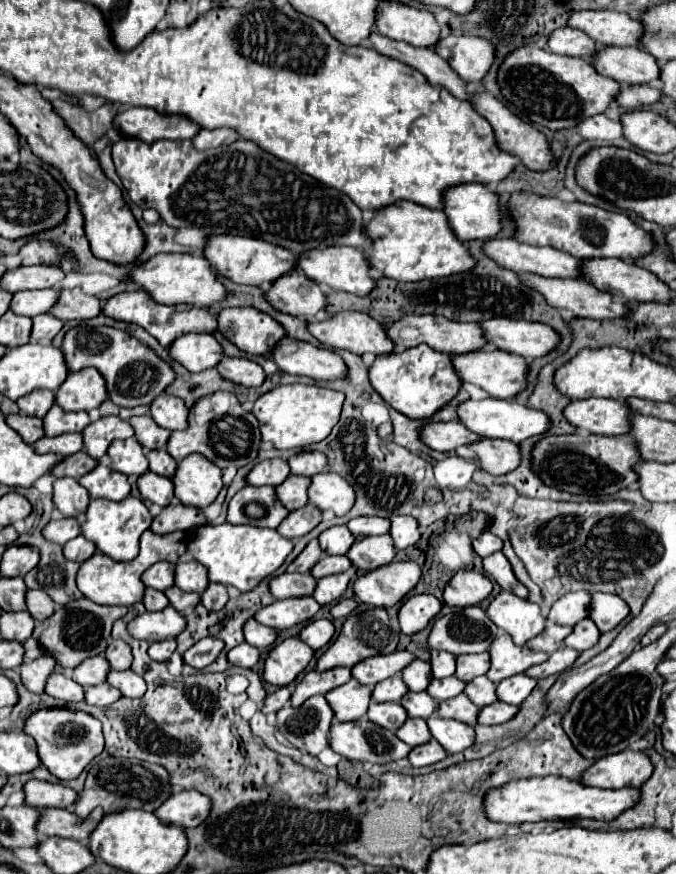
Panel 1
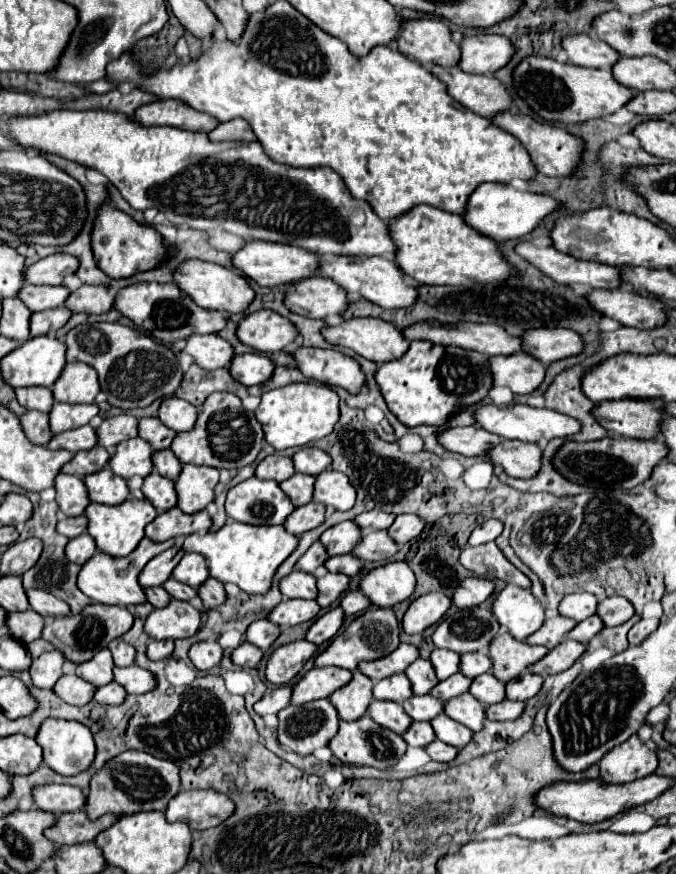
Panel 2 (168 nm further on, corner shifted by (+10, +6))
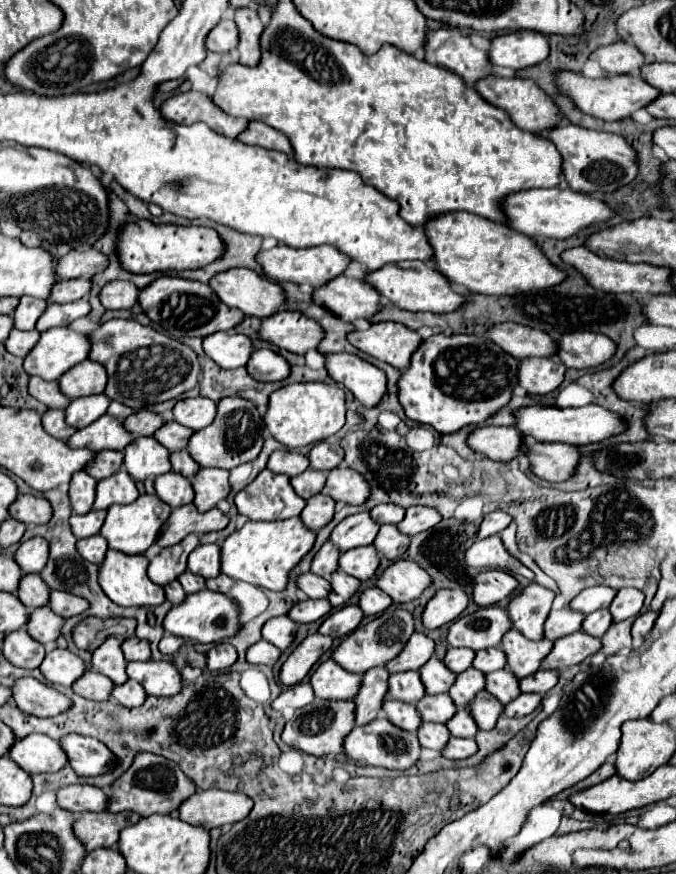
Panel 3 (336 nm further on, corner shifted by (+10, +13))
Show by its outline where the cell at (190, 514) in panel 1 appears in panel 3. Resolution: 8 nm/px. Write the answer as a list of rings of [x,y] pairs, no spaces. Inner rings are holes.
[[[193,503],[177,507],[167,517],[161,535],[157,539],[159,547],[169,547],[181,541],[189,533],[207,533],[207,531],[219,531],[229,523],[229,517],[221,513],[219,509],[211,509],[207,513],[199,513]]]

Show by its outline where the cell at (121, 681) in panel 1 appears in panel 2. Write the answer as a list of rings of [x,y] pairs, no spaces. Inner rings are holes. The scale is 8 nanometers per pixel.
[[[135,664],[127,668],[115,668],[115,682],[119,682],[127,690],[127,694],[147,694],[157,688],[153,672]]]

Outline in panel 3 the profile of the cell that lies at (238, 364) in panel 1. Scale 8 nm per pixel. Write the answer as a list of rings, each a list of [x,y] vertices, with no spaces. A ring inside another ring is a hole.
[[[255,349],[245,369],[257,381],[283,381],[289,375],[289,363],[271,349]]]

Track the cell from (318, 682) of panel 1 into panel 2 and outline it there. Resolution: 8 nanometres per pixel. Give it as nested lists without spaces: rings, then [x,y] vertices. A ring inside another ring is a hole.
[[[335,666],[325,668],[311,668],[299,684],[293,688],[293,704],[305,704],[319,698],[329,698],[331,692],[343,688],[351,680],[351,672]]]

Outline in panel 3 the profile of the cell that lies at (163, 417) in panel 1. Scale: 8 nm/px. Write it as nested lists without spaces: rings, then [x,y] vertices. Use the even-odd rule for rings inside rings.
[[[193,397],[193,399],[181,399],[173,407],[173,417],[177,423],[197,431],[207,427],[215,417],[215,401],[205,397]]]

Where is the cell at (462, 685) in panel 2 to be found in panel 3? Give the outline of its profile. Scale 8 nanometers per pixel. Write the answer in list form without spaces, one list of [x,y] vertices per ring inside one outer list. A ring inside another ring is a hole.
[[[469,667],[457,675],[457,679],[451,685],[451,689],[447,691],[447,695],[453,699],[453,703],[457,707],[467,707],[471,703],[471,699],[475,697],[475,693],[479,693],[483,687],[485,687],[483,673]]]

